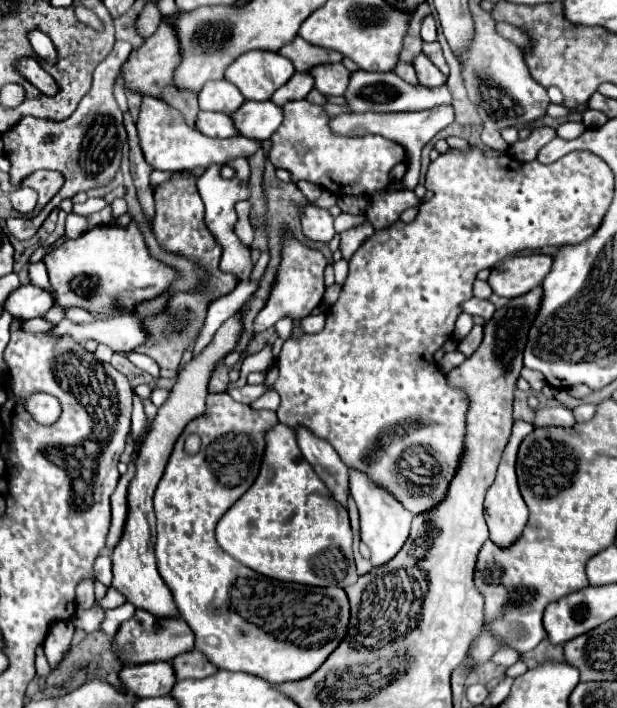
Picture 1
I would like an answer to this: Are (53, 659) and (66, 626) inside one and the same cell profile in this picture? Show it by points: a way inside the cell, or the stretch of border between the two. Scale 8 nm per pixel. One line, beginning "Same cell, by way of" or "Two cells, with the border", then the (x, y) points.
Same cell, by way of (60, 642)

